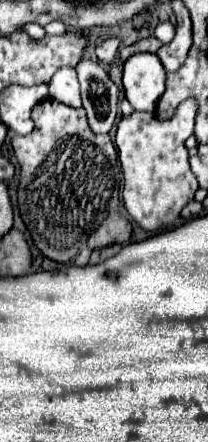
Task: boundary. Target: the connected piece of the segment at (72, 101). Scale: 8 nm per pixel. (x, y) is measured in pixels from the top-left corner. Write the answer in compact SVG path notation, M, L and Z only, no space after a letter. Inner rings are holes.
M64 67L54 73L50 81L50 97L70 107L76 107L76 109L82 107L80 85L78 85L78 75L74 67Z

